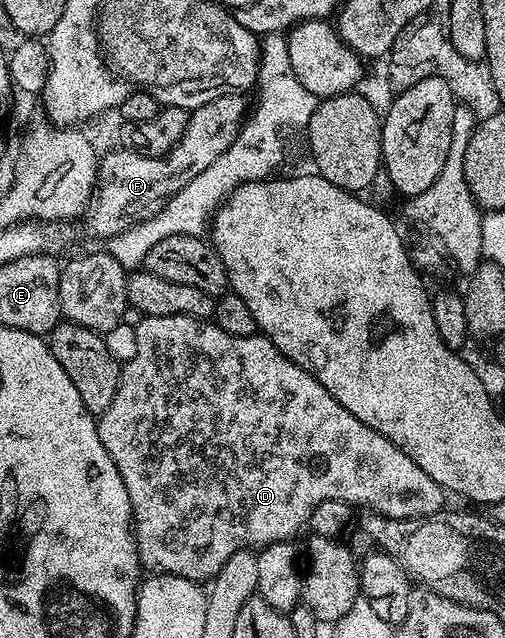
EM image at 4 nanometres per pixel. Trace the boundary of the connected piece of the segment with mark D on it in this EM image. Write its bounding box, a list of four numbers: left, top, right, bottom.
[97,313,445,583]

